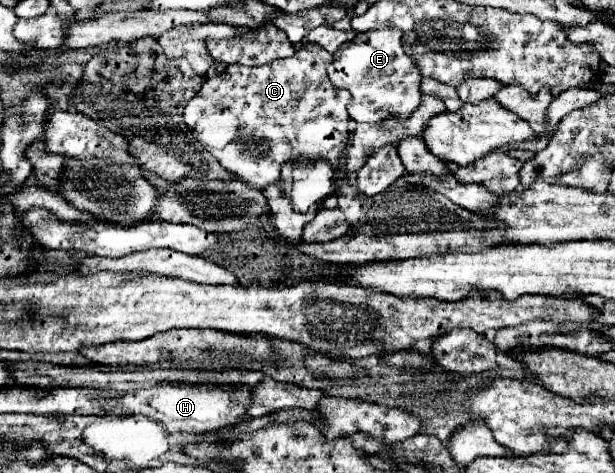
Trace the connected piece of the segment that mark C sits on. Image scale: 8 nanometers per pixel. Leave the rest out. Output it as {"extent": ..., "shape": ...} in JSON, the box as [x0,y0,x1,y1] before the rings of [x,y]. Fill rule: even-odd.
{"extent":[185,43,349,187],"shape":[[[305,43],[289,59],[275,59],[261,67],[243,67],[229,65],[219,75],[207,79],[203,87],[189,99],[185,107],[185,123],[191,129],[193,137],[207,149],[227,171],[235,173],[241,181],[265,187],[271,181],[279,181],[279,171],[285,161],[309,157],[327,159],[331,165],[339,167],[339,155],[347,145],[347,103],[349,93],[333,87],[327,77],[327,65],[333,61],[333,55],[317,43]]]}

